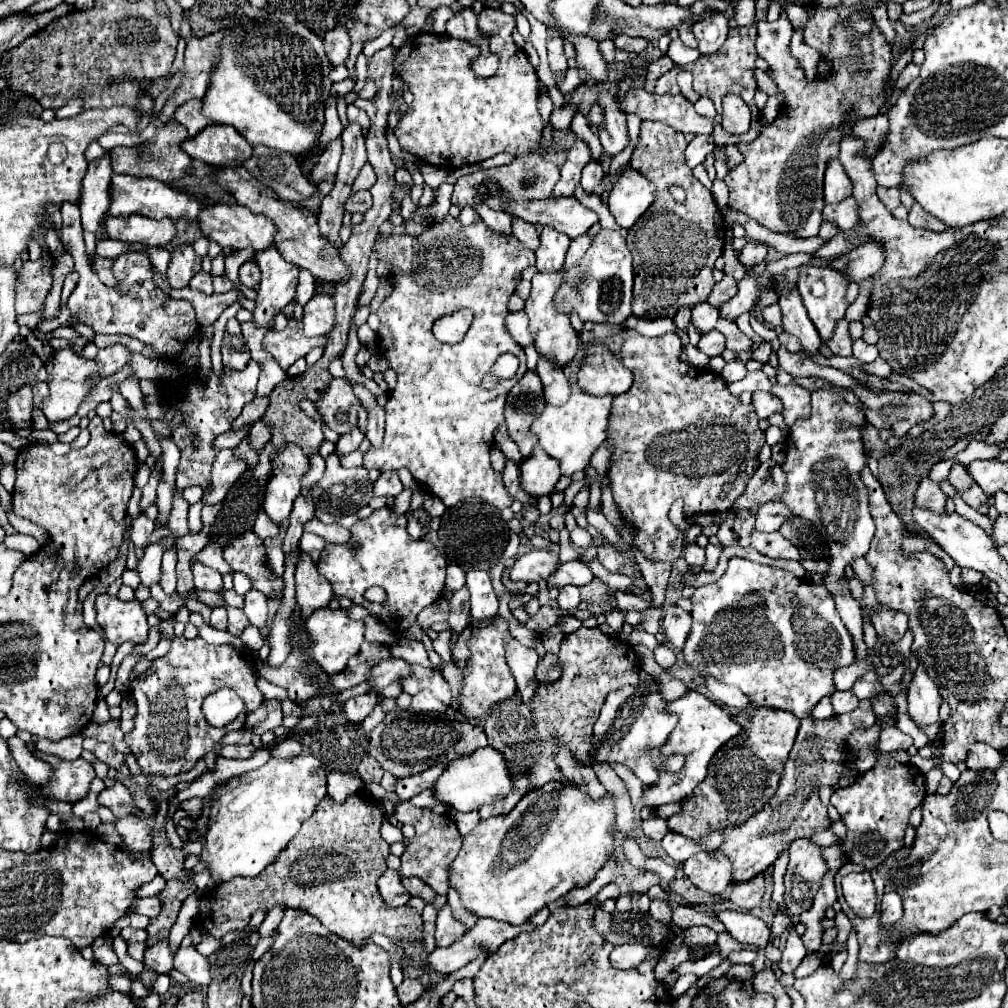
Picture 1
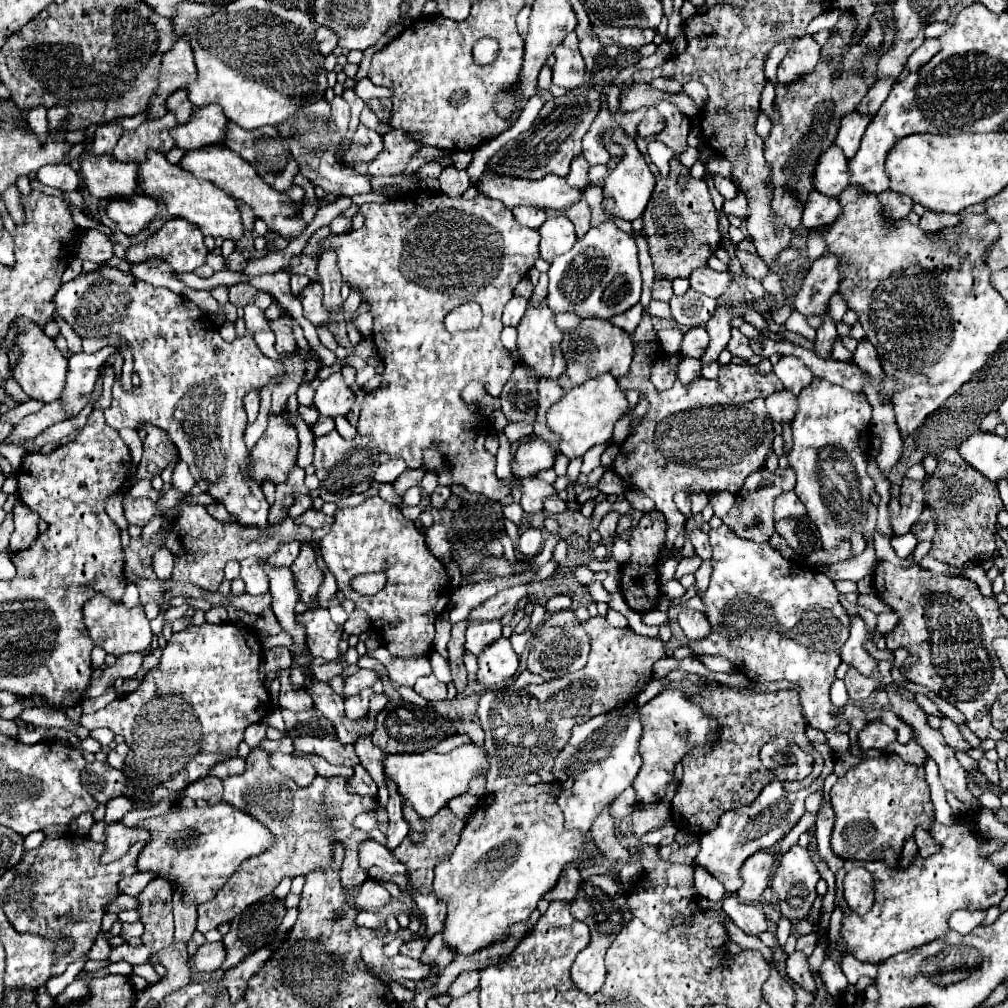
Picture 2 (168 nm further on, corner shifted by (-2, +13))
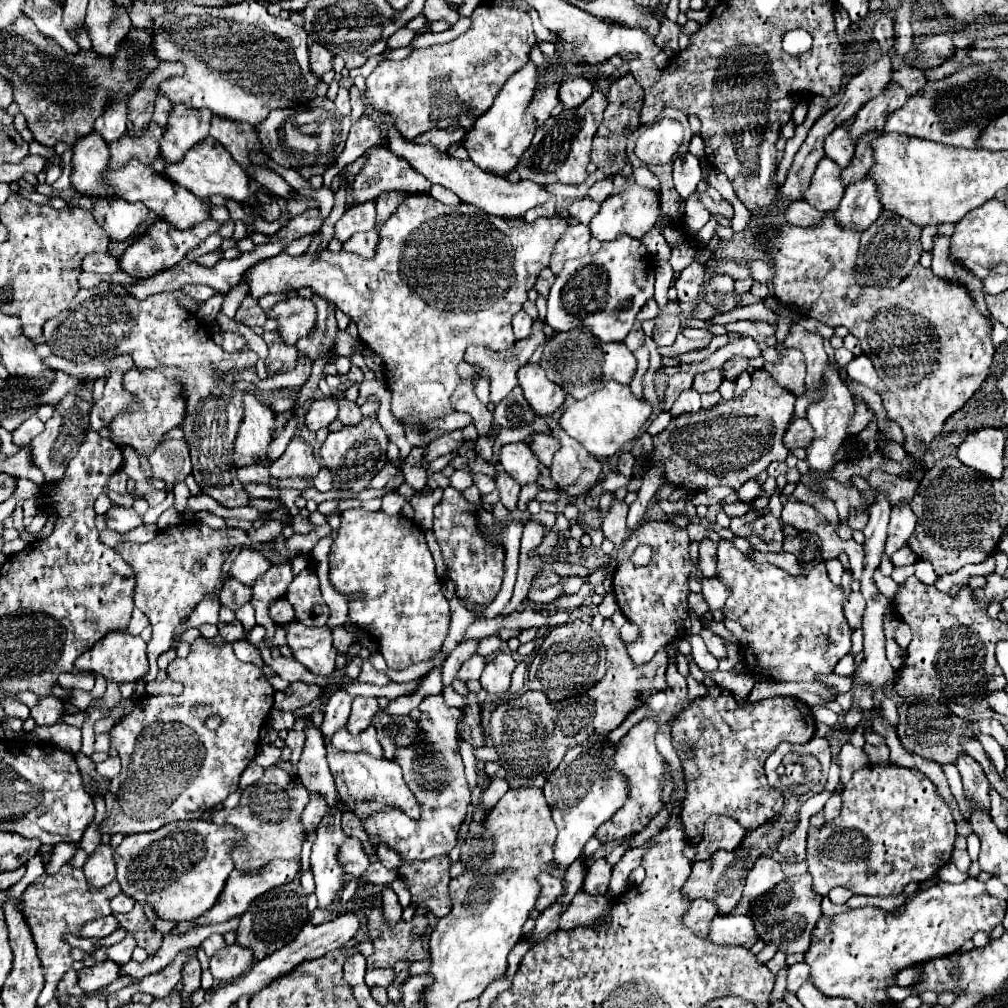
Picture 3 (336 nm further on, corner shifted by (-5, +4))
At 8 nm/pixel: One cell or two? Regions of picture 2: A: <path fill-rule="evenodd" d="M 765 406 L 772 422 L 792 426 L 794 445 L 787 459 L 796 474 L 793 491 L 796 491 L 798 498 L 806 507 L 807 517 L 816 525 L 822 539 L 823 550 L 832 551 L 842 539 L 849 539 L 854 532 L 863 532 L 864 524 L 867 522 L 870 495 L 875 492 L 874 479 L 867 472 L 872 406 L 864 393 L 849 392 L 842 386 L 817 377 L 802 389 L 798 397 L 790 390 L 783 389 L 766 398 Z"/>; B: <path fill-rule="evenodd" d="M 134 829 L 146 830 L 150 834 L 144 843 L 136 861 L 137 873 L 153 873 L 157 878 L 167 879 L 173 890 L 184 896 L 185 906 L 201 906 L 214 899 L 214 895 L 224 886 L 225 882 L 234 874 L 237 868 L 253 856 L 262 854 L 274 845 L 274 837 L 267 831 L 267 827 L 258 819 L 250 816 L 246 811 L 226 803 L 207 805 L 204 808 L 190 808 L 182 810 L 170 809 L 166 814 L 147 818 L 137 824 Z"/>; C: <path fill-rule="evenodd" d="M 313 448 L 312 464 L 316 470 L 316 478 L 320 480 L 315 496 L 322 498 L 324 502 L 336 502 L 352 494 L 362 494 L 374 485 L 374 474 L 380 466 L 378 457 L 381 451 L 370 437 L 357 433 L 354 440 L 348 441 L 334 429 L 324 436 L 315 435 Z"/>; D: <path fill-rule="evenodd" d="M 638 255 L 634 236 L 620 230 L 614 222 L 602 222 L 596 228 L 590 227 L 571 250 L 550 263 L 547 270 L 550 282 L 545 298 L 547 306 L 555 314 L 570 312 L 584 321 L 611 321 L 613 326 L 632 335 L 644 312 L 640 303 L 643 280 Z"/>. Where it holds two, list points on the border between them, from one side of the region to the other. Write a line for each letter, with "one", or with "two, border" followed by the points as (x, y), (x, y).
A: two, border (797, 397), (798, 409), (791, 423)
B: one
C: one
D: two, border (639, 301), (623, 313), (615, 315), (611, 320)

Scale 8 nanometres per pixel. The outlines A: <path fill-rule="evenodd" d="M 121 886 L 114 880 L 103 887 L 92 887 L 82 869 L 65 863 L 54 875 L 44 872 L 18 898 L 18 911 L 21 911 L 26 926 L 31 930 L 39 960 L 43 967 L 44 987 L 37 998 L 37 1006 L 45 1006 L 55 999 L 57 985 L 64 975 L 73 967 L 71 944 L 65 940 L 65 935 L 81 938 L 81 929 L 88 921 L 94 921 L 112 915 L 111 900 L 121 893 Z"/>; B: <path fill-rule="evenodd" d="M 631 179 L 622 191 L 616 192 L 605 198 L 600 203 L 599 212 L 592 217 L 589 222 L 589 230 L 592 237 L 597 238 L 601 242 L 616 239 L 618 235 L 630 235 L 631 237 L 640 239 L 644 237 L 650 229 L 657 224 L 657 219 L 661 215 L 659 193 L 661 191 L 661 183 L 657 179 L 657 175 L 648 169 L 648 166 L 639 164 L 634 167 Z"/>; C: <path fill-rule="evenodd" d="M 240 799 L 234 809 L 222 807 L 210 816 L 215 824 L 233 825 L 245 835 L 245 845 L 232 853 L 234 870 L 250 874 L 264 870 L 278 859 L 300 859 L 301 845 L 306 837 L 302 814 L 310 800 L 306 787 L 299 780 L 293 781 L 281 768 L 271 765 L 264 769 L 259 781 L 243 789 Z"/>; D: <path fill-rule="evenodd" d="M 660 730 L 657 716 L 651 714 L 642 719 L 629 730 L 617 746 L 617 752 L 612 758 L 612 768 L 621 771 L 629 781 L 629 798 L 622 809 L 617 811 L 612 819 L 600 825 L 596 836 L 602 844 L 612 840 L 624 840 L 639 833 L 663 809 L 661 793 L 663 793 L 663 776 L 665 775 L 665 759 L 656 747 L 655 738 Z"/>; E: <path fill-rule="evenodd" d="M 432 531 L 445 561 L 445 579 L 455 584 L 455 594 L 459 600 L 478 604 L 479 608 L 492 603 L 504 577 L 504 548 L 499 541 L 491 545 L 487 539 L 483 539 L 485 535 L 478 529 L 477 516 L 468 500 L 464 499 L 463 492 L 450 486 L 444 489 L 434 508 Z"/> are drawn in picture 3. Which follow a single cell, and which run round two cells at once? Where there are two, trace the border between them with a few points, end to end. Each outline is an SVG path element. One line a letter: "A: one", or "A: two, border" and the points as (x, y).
A: one
B: two, border (632, 182), (651, 188), (658, 195)
C: one
D: one
E: one

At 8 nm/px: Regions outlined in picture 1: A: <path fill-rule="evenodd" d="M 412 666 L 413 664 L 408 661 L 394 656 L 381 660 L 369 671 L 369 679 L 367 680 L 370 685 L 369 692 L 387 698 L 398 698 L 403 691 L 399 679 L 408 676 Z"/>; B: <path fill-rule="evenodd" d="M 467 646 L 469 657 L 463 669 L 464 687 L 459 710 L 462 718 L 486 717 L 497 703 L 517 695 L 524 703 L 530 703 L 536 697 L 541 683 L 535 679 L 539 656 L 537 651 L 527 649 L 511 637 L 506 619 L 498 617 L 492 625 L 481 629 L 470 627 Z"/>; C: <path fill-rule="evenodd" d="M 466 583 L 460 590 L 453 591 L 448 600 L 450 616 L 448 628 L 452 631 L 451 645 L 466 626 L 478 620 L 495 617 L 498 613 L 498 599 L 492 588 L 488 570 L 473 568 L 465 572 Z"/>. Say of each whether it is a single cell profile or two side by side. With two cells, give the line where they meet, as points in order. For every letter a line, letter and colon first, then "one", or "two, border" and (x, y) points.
A: one
B: two, border (511, 637), (506, 642), (505, 660), (514, 677), (518, 694)
C: two, border (465, 583), (469, 594), (470, 610), (468, 612), (468, 619), (470, 623)

